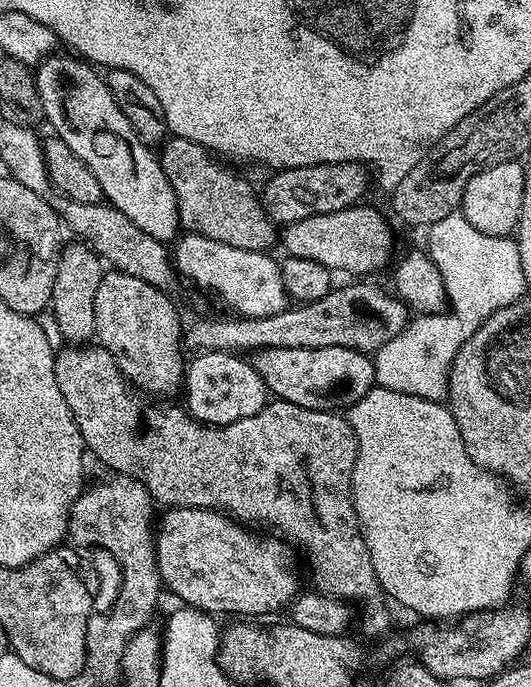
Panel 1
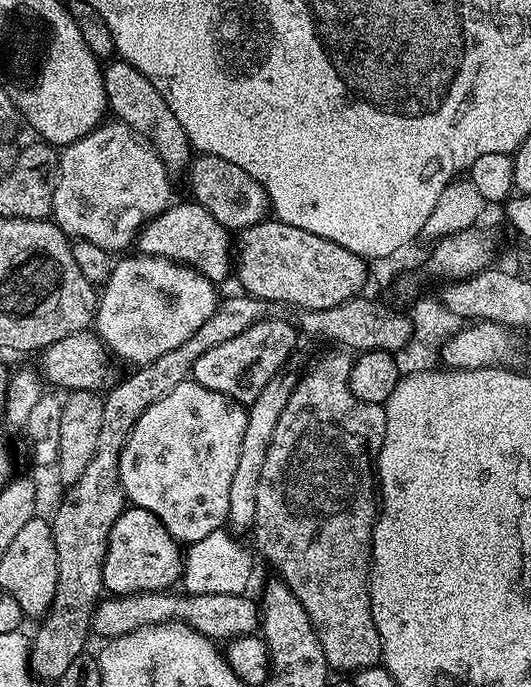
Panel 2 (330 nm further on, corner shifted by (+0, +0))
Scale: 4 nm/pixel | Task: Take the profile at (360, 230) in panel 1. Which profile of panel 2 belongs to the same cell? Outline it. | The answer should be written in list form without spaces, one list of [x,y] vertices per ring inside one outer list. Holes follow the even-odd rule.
[[[173,202],[162,214],[148,221],[140,229],[139,251],[145,256],[161,256],[186,264],[213,282],[231,277],[234,272],[234,240],[229,229],[224,228],[222,222],[210,214],[210,210],[195,202],[187,203]]]

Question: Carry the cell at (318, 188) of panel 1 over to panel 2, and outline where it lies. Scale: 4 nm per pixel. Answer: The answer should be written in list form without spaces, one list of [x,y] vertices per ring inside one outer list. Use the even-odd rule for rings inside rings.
[[[207,154],[193,155],[186,169],[187,176],[188,188],[192,191],[191,199],[210,210],[210,214],[214,214],[214,218],[218,218],[218,222],[222,222],[226,229],[243,230],[262,222],[269,215],[268,195],[263,186],[250,178],[242,166],[234,166],[234,162],[226,162],[226,158]]]

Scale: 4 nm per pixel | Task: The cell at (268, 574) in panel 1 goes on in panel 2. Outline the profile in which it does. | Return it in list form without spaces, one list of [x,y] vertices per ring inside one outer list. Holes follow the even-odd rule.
[[[125,507],[123,514],[114,522],[108,535],[106,558],[102,566],[104,587],[118,596],[132,596],[136,592],[163,592],[182,576],[182,548],[162,526],[150,510]]]

